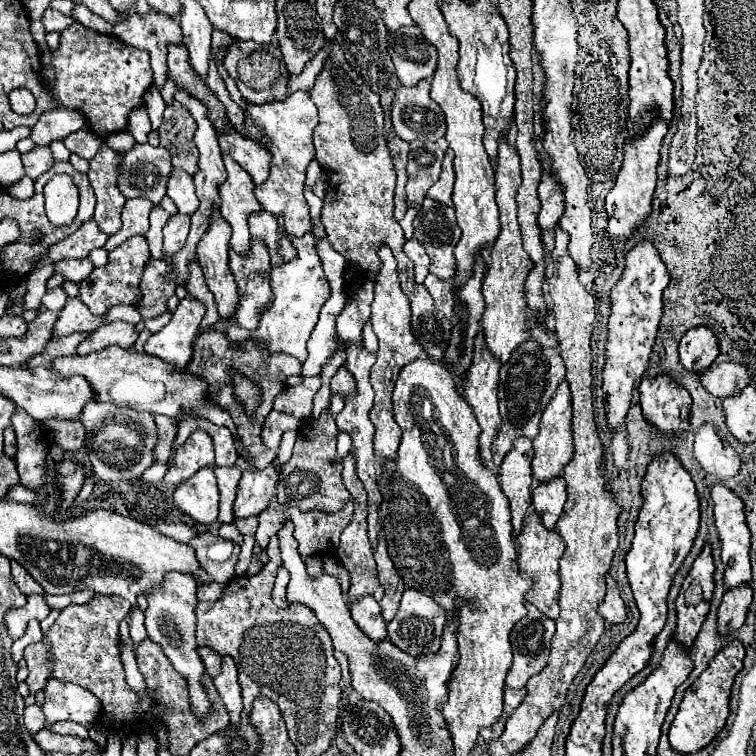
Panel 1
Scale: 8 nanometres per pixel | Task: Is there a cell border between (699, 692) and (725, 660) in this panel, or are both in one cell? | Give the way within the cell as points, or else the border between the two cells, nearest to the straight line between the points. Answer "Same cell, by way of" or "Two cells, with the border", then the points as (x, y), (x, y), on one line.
Same cell, by way of (713, 678)

